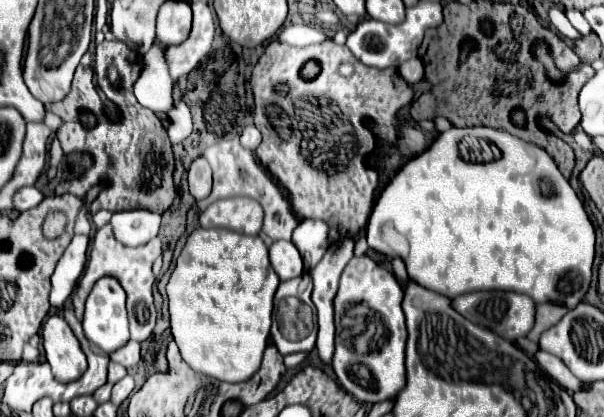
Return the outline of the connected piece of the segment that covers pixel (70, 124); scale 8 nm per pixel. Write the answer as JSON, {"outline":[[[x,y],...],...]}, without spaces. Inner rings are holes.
{"outline":[[[104,40],[96,46],[96,78],[92,66],[78,66],[72,90],[68,96],[56,104],[46,104],[46,110],[58,114],[64,122],[58,128],[56,136],[62,144],[64,152],[88,152],[94,158],[94,164],[90,170],[86,170],[78,180],[70,180],[60,184],[60,192],[72,192],[80,198],[86,196],[86,192],[96,184],[106,184],[98,198],[90,204],[90,212],[96,214],[98,210],[130,210],[130,208],[148,208],[152,212],[164,212],[172,204],[176,196],[176,188],[172,182],[174,172],[174,156],[172,156],[172,144],[168,140],[168,134],[162,126],[162,122],[156,118],[156,114],[144,106],[138,104],[138,100],[132,94],[132,86],[138,80],[142,72],[140,56],[128,50],[124,42]],[[114,64],[120,74],[118,86],[112,86],[106,76],[106,68]],[[104,100],[110,100],[116,106],[116,118],[112,120],[106,112]],[[80,112],[92,112],[98,120],[94,128],[84,128],[78,122]]]}

